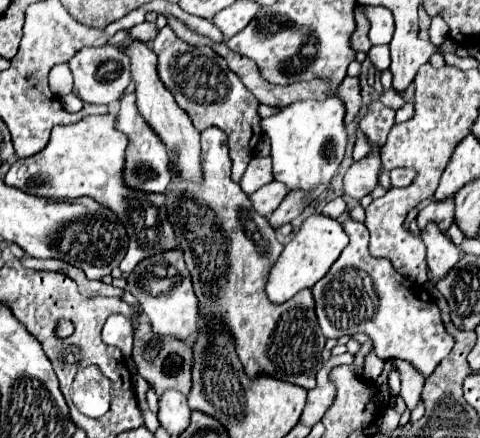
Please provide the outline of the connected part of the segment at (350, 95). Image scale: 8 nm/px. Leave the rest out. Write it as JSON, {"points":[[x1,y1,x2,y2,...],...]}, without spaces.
{"points":[[344,77,344,81,338,85,336,93,344,101,344,109,346,109,344,121,350,123,360,111,360,83,358,83,358,79,356,77]]}

